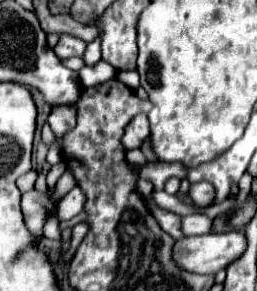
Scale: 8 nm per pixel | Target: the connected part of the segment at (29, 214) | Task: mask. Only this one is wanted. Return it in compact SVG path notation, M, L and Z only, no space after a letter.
M54 189L28 191L22 195L22 215L28 231L34 237L44 235L44 225L48 217L58 217L58 199L54 199Z

